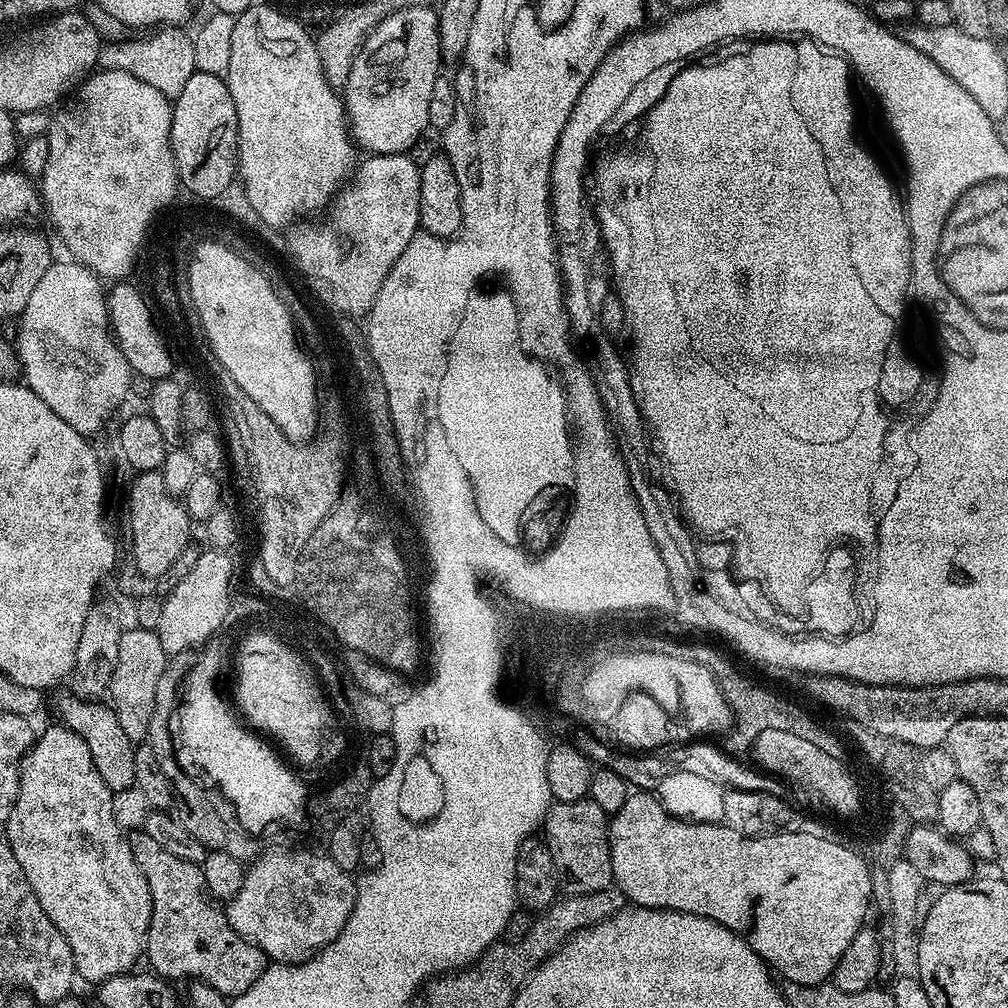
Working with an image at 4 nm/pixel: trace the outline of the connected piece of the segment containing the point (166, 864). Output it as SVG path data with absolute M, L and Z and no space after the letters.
M143 830L131 833L128 836L128 845L134 854L134 862L138 862L150 886L152 917L146 941L146 960L148 956L149 962L152 963L151 971L169 982L184 979L187 981L191 978L193 981L214 986L215 989L233 992L235 996L248 990L248 984L253 984L253 981L257 980L257 973L261 971L260 957L263 956L263 951L238 935L234 926L230 926L225 909L208 893L201 865L183 861L182 858L174 858L161 843L157 843Z

